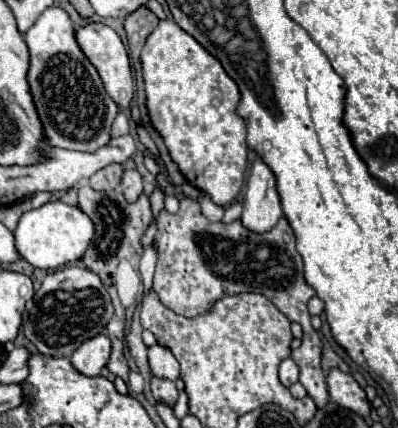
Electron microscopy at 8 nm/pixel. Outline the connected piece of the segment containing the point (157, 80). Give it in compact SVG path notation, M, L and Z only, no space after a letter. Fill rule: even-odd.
M160 20L148 36L140 60L148 114L164 138L170 158L192 186L210 194L214 204L228 206L238 196L248 168L246 122L236 114L238 84L226 74L218 58L174 20Z

